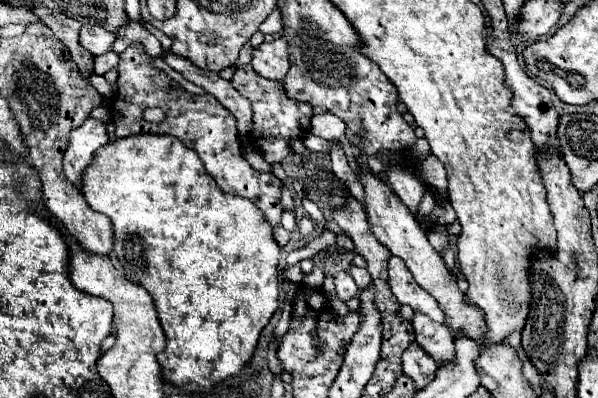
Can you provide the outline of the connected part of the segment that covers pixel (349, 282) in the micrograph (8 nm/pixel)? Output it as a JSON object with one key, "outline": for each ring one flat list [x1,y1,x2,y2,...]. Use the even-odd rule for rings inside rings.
{"outline":[[340,272,340,274,334,278,334,282,336,282,336,296,338,296,340,302,348,302,348,300,352,300,352,298,356,296,358,288,356,288,354,280,352,280,346,272]]}

